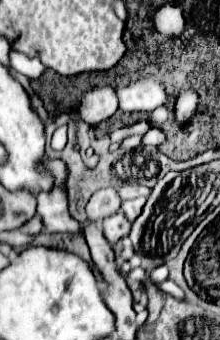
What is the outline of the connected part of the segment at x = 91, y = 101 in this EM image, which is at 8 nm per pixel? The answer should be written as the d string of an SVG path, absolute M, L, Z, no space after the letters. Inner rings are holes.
M99 87L85 94L79 103L79 115L88 125L97 125L117 111L117 95L111 87Z

